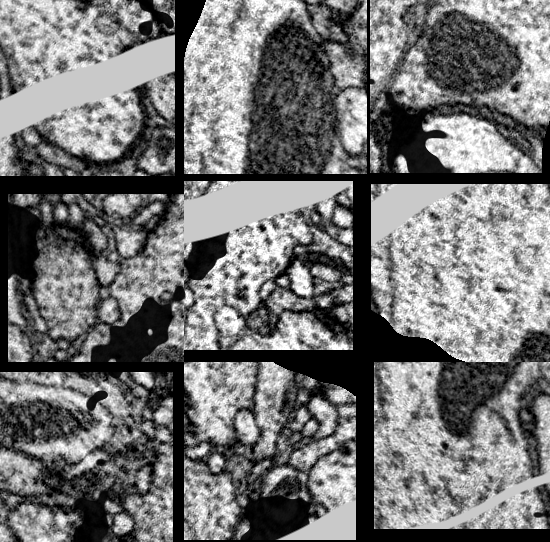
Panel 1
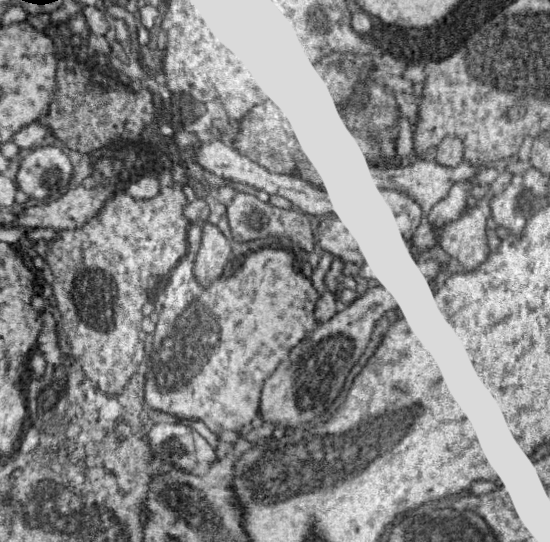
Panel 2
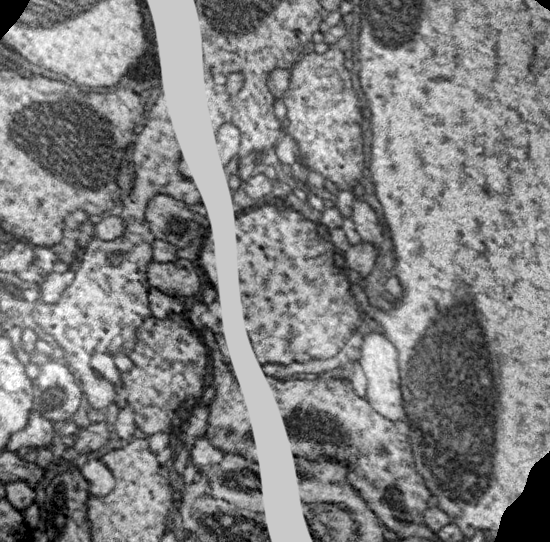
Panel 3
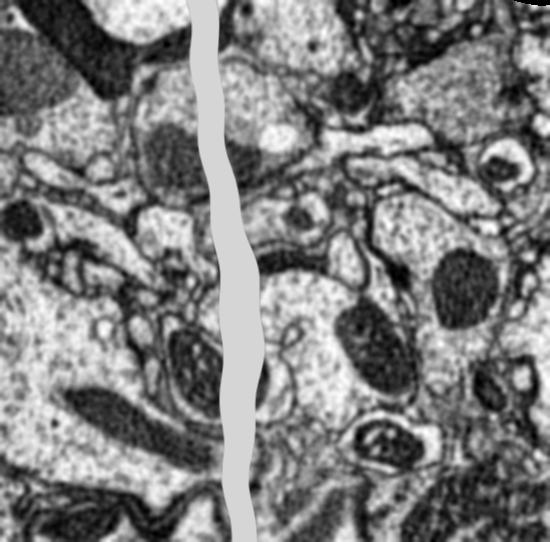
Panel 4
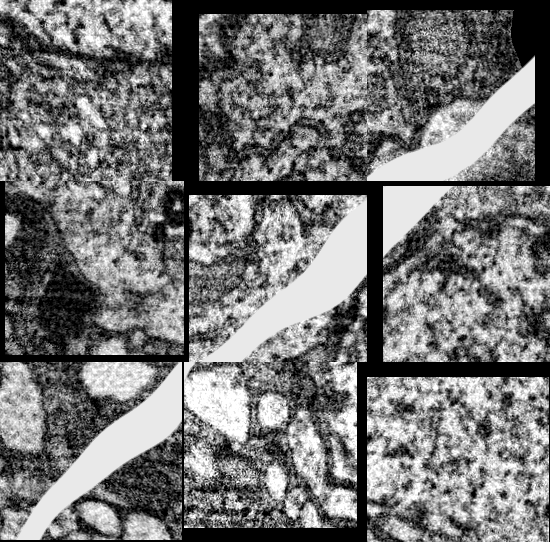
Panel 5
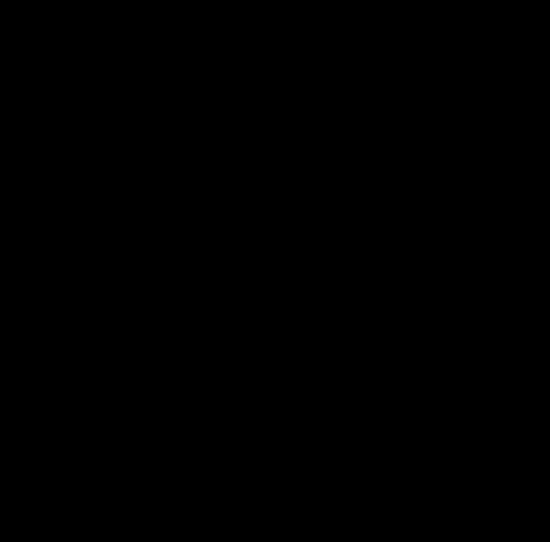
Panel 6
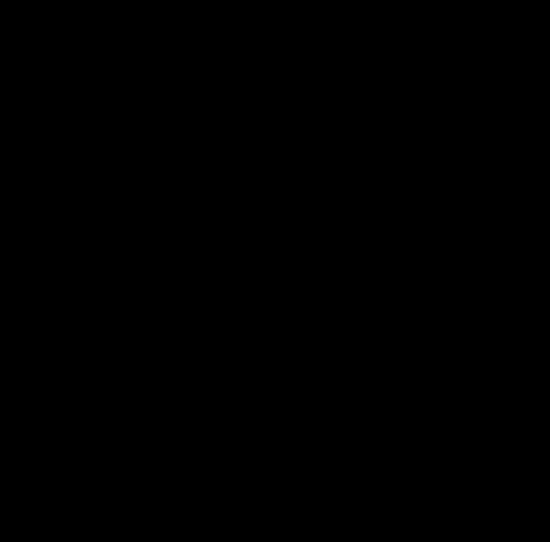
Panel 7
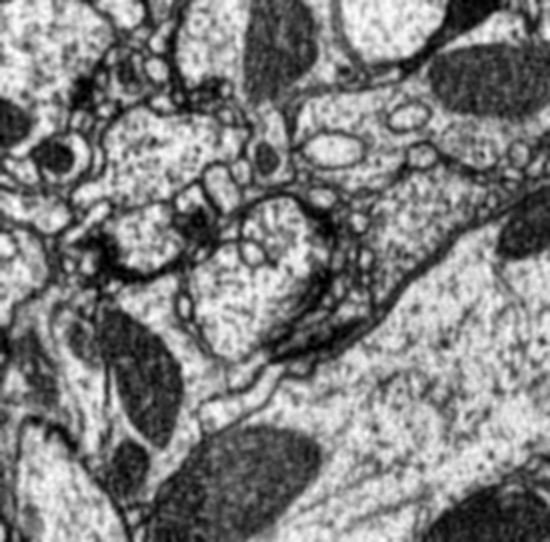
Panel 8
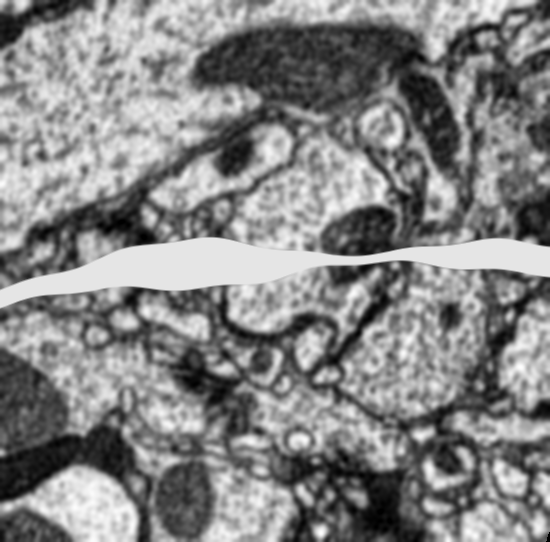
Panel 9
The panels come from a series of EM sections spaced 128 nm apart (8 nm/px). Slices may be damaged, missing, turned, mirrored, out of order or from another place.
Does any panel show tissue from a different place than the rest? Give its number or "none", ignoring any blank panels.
5

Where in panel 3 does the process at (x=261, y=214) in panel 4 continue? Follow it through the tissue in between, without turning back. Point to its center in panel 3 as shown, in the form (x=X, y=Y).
(x=172, y=220)

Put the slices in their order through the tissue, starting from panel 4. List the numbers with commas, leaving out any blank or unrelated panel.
4, 2, 9, 1, 3, 8

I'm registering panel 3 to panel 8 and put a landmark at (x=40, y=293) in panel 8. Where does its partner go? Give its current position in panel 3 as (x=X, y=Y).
(x=154, y=483)

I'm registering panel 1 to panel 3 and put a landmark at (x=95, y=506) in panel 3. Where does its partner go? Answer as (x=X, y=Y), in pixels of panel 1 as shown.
(x=252, y=392)

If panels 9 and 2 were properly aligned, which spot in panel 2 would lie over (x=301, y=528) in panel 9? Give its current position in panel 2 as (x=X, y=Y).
(x=153, y=59)

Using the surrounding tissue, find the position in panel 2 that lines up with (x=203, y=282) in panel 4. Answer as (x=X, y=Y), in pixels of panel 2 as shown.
(x=313, y=292)

